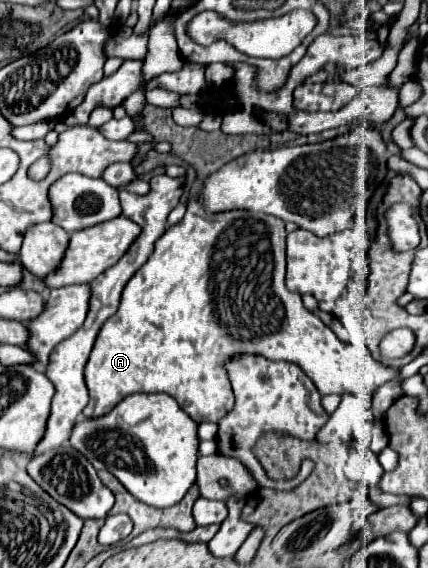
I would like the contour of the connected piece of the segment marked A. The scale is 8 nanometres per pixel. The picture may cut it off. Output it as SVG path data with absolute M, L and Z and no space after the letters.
M194 194L190 198L190 202L186 204L186 214L184 218L176 224L176 226L170 226L156 242L154 242L154 252L150 254L150 258L140 266L140 270L128 280L124 292L122 292L122 300L120 300L120 306L118 306L118 312L114 316L108 318L108 322L104 322L104 326L100 328L98 332L98 338L94 342L94 348L92 348L92 354L90 354L90 360L86 364L86 372L84 372L84 378L86 378L86 386L90 390L90 402L88 406L84 408L84 416L100 416L100 414L106 414L106 410L110 410L112 406L116 406L116 402L120 402L124 396L128 394L134 394L134 392L146 392L146 394L158 394L158 392L166 392L170 394L178 404L180 408L194 420L194 422L216 422L220 416L228 414L228 410L232 408L232 390L230 390L230 382L224 374L224 360L230 356L230 354L260 354L264 358L270 358L270 360L288 360L288 362L294 362L298 364L306 374L308 378L316 384L318 392L324 396L324 394L344 394L344 392L352 392L352 394L368 394L372 396L374 390L392 380L398 370L392 370L392 368L386 368L382 366L380 362L372 360L366 344L364 346L350 346L350 344L342 344L336 334L322 324L322 320L314 314L310 314L304 304L302 304L302 298L300 294L292 294L286 284L284 284L284 272L286 272L286 258L284 258L284 238L286 238L286 230L284 230L284 220L276 218L276 216L266 216L266 214L252 214L248 210L228 210L228 212L218 212L218 214L212 214L204 208L202 200L198 198L198 194Z

